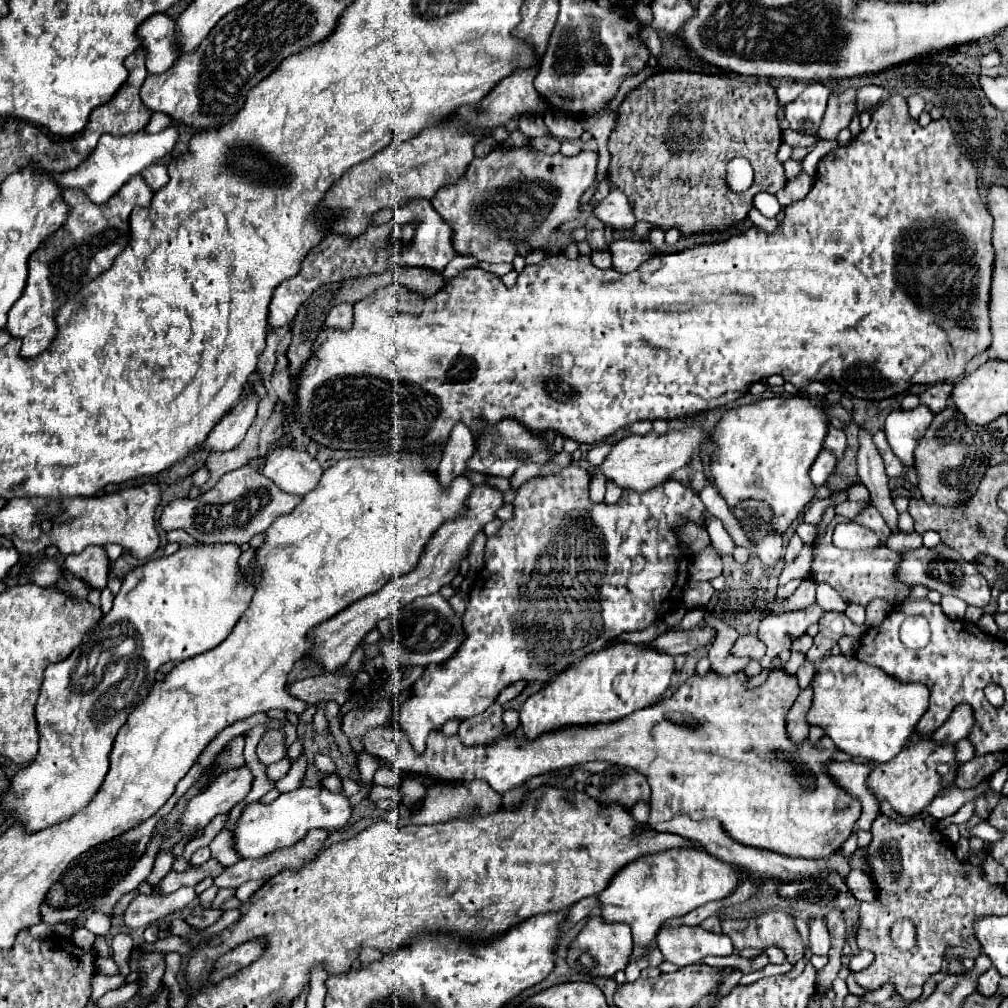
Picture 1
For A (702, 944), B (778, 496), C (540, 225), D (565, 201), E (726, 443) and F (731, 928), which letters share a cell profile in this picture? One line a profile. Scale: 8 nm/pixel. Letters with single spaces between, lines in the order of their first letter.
A
B E
C D
F

